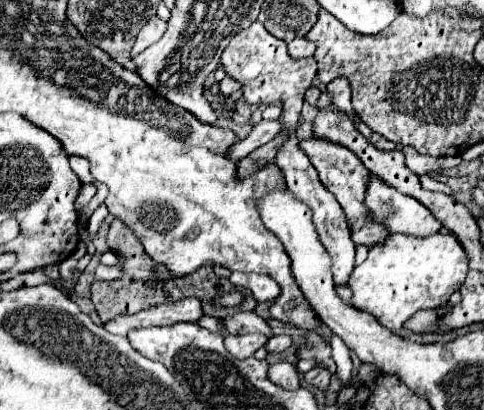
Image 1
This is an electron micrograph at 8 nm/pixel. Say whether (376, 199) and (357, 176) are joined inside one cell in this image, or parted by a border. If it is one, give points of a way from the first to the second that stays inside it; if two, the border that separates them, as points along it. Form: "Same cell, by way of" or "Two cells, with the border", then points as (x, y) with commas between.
Two cells, with the border (371, 174), (367, 186), (365, 204), (366, 207), (369, 207), (373, 220), (381, 221), (385, 224), (391, 234)

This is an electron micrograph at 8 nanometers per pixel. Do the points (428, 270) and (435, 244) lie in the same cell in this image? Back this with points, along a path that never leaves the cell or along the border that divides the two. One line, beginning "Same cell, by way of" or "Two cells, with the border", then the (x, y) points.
Same cell, by way of (433, 256)

